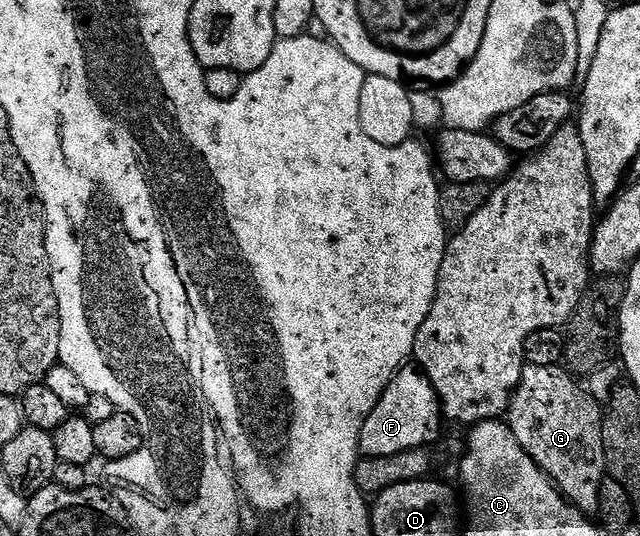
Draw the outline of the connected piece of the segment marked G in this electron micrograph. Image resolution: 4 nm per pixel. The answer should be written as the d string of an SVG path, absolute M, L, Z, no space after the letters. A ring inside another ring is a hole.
M524 365L519 387L511 395L511 405L507 408L505 421L513 436L517 436L517 444L521 444L528 456L546 472L563 497L582 514L595 516L599 512L599 485L607 474L603 447L604 407L574 381L578 382L562 365L549 368Z

